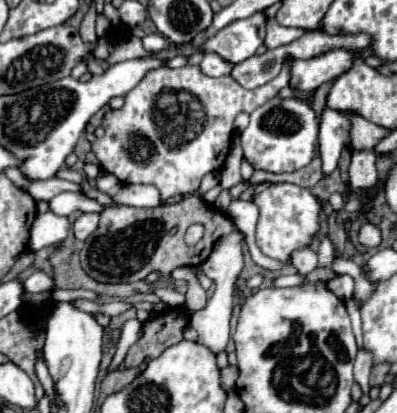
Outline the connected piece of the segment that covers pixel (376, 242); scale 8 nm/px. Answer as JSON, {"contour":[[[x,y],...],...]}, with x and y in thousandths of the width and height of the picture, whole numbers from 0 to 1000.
{"contour":[[[919,533],[909,557],[904,557],[904,591],[919,600],[950,600],[960,596],[960,557],[950,542],[940,542],[935,533]]]}

